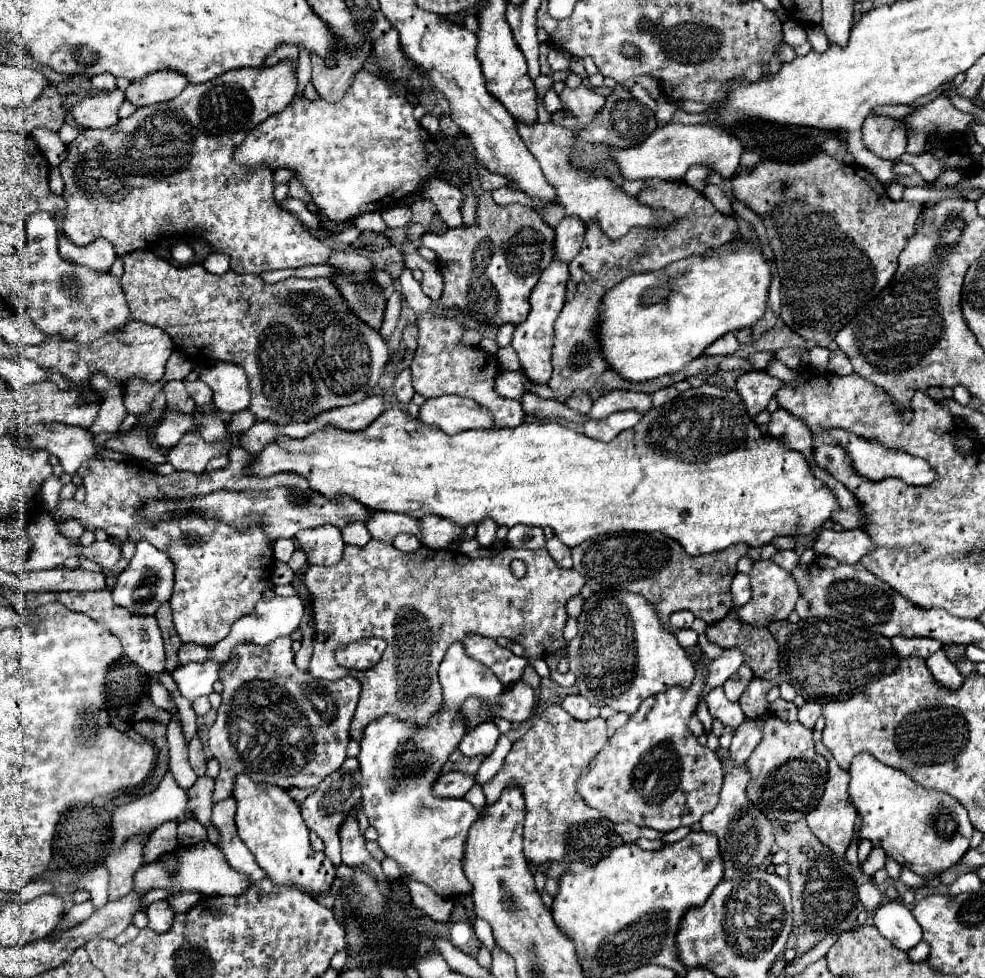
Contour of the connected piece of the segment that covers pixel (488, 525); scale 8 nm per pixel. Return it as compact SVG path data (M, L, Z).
M485 519L481 525L477 525L477 541L481 547L489 549L497 539L497 525L489 519Z

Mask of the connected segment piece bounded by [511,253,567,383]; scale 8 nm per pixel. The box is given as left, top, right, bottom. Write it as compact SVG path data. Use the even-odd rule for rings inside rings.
M553 253L553 261L545 269L545 273L541 273L541 277L531 293L529 317L521 325L517 325L517 329L513 333L511 345L519 355L523 373L533 383L547 383L551 377L551 351L553 351L553 339L555 339L553 325L555 325L555 319L559 317L563 303L565 303L565 285L567 285L567 263L557 259Z

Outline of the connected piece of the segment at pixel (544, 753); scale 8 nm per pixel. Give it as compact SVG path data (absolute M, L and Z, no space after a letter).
M549 705L549 707L543 709L537 723L519 741L513 743L501 771L493 779L483 783L483 793L485 793L489 803L495 803L499 799L499 793L511 781L515 781L523 787L525 811L527 811L525 829L523 829L523 853L529 861L535 861L535 863L561 861L563 855L565 855L565 833L567 833L567 829L571 825L579 823L579 821L601 817L595 809L591 809L583 803L583 799L575 791L575 783L577 783L579 775L583 773L585 765L603 749L605 743L607 743L607 723L605 723L603 717L589 719L589 721L579 721L579 719L573 719L561 705Z

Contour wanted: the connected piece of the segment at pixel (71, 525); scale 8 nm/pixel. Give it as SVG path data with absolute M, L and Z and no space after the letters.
M73 517L63 525L63 529L61 529L61 533L65 535L65 537L79 537L79 535L83 535L83 531L85 531L85 527L81 525L81 521L75 521Z

